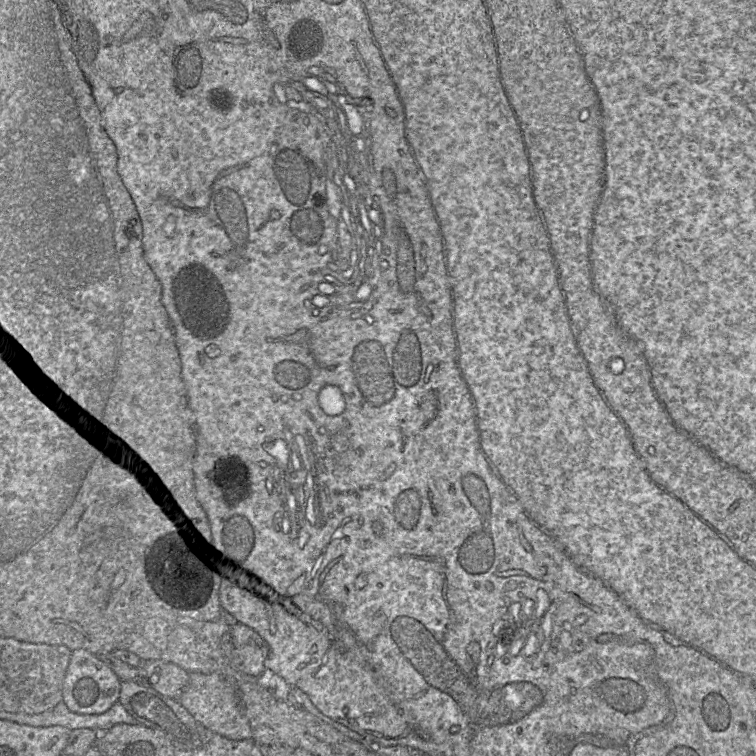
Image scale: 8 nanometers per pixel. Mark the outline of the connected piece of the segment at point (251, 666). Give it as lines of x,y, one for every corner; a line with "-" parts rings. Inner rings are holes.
237,623
223,635
221,648
230,665
247,675
259,677
264,670
268,647
261,636

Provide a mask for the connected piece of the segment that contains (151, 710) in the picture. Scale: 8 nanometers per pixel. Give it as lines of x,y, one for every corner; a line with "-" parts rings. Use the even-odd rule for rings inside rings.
121,681
118,702
137,722
165,733
176,749
192,750
201,747
204,745
204,731
210,731
210,729
195,720
178,699
161,695
151,688
142,686
137,681

